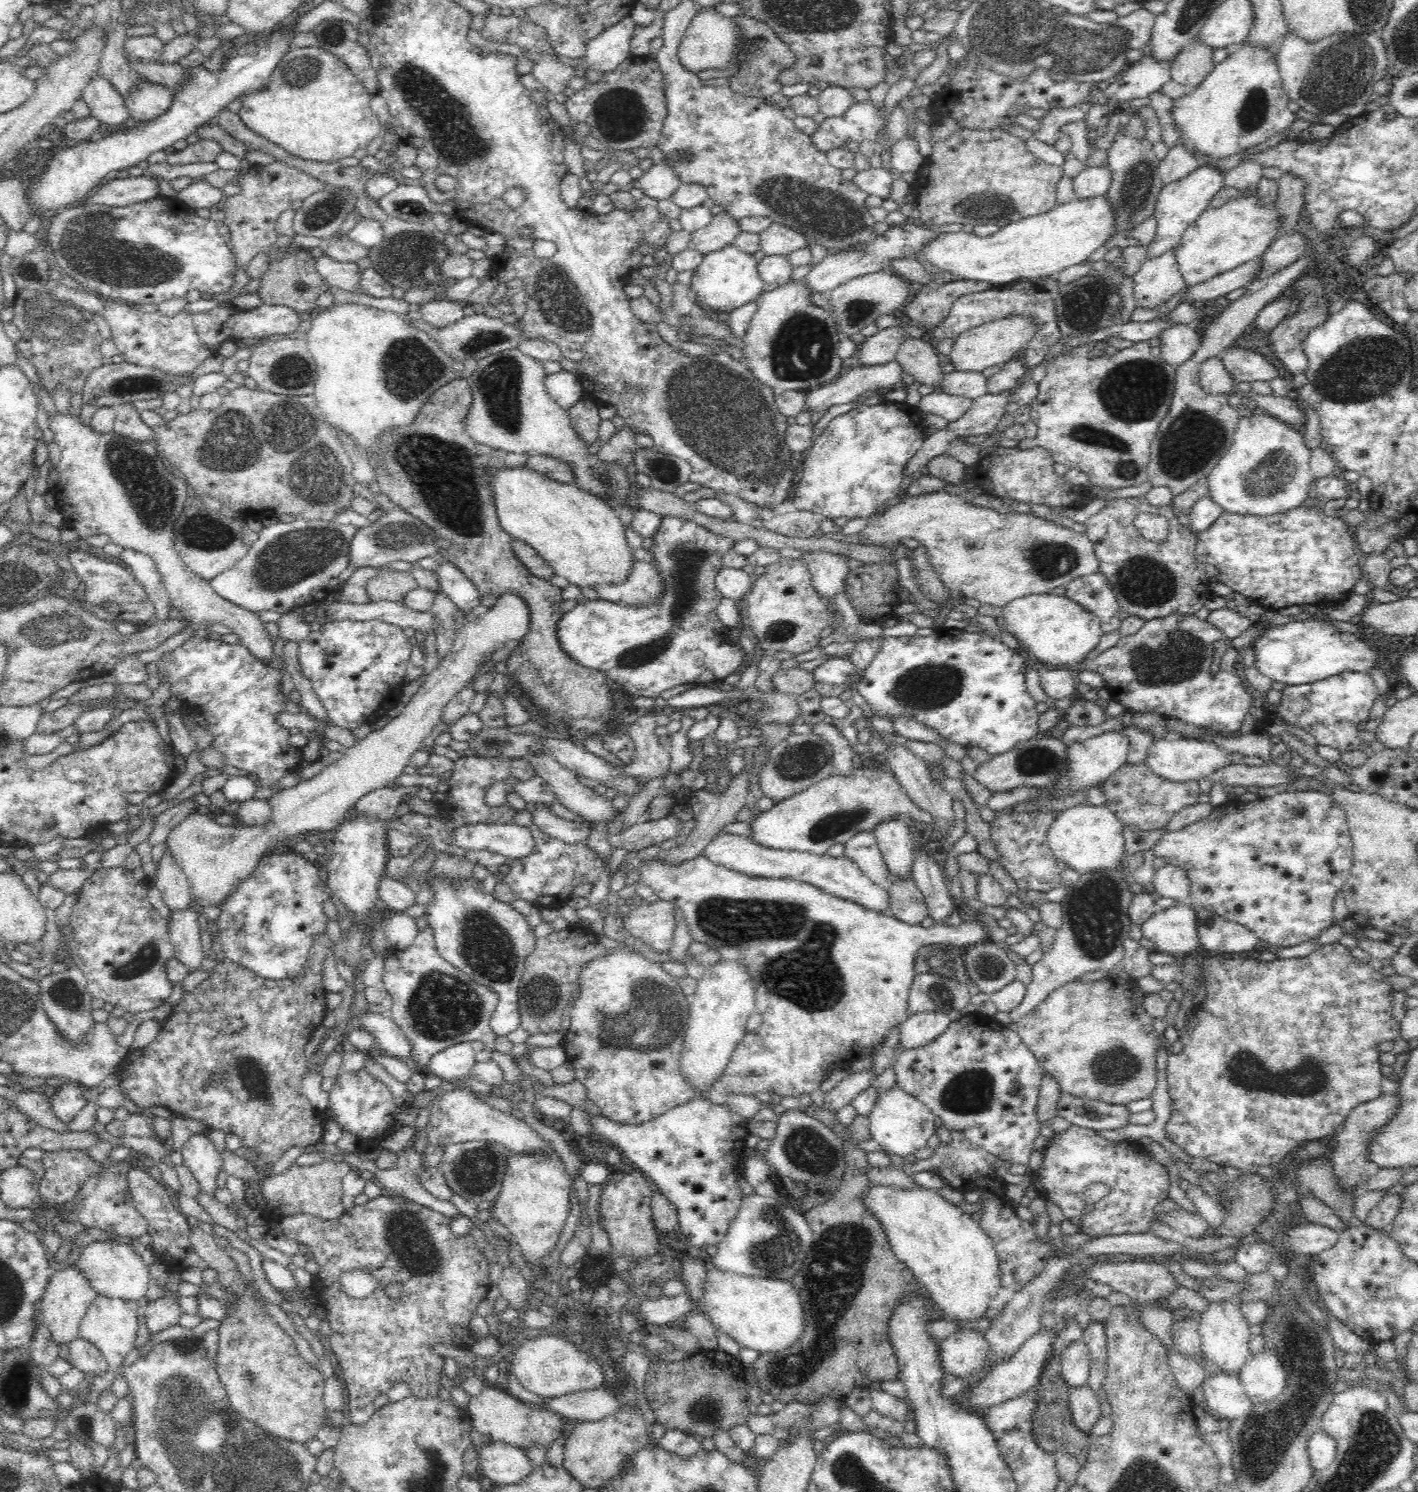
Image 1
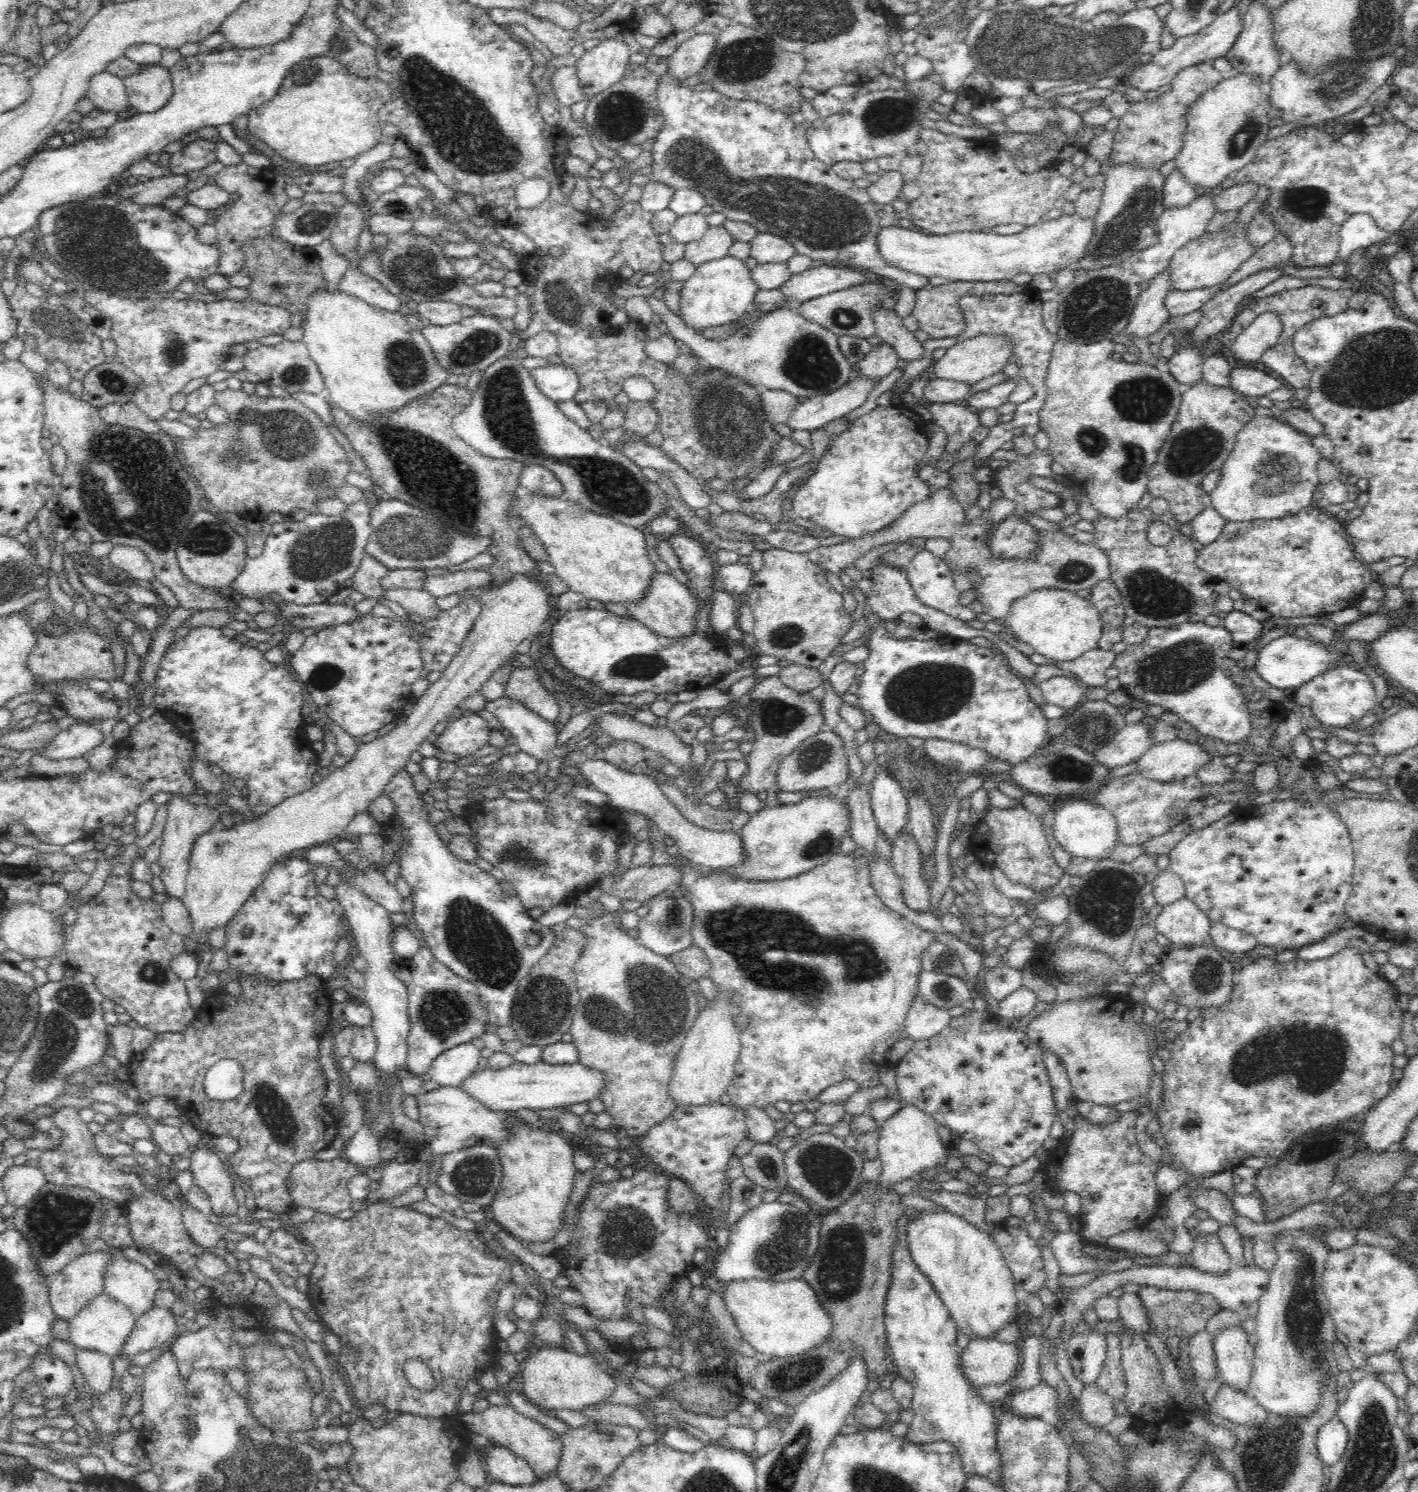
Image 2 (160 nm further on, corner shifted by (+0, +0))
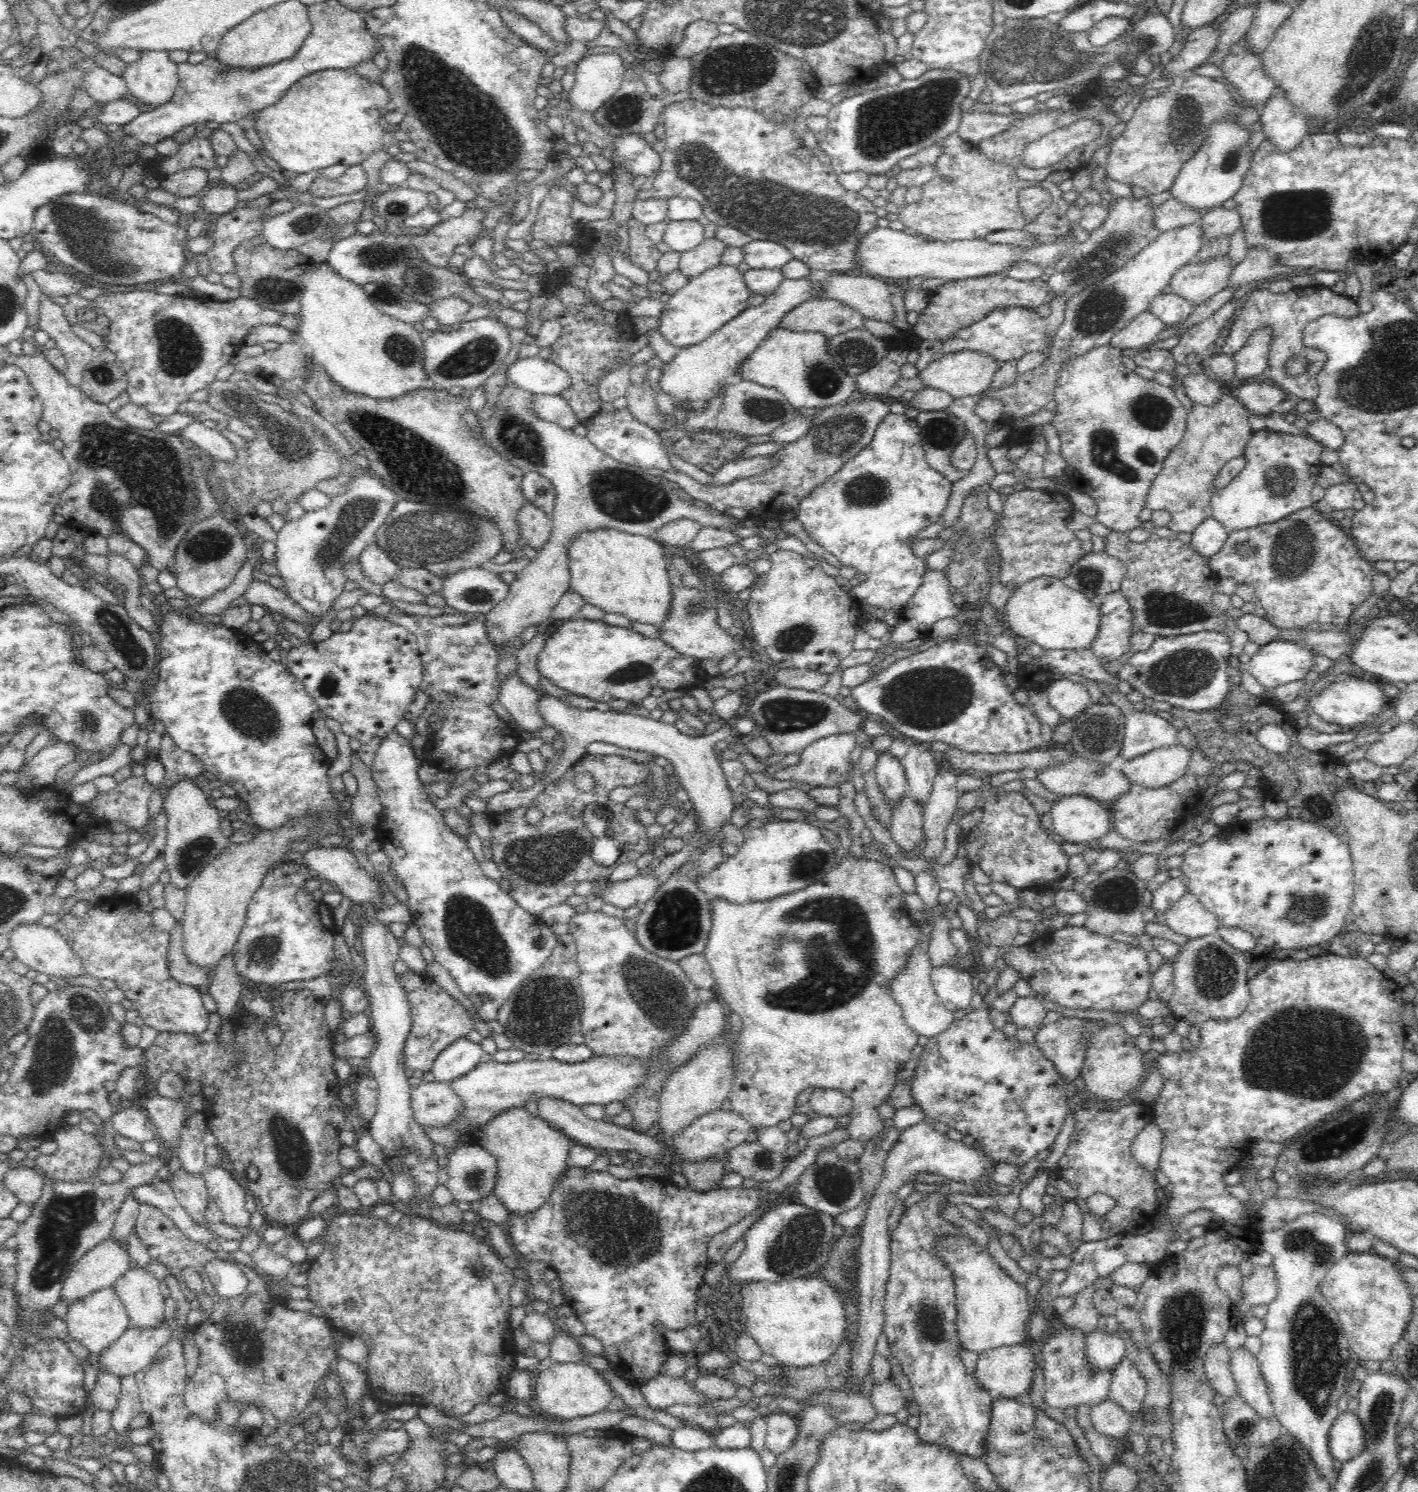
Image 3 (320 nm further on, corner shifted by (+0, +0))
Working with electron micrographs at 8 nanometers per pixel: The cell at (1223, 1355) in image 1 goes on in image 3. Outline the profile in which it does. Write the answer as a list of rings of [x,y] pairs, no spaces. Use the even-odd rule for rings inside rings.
[[[1245,1348],[1229,1350],[1229,1353],[1231,1371],[1238,1385],[1239,1396],[1256,1411],[1258,1416],[1268,1421],[1277,1421],[1269,1386],[1263,1379],[1257,1358]]]

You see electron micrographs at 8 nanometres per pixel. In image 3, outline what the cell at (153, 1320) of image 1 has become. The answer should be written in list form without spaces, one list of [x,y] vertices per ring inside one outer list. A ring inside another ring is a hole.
[[[166,1321],[155,1329],[128,1328],[116,1342],[99,1353],[100,1368],[118,1379],[134,1377],[154,1360],[158,1349],[170,1337],[171,1332]]]

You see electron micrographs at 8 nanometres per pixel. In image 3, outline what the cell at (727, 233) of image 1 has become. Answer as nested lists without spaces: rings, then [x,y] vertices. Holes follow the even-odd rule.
[[[716,237],[703,239],[694,250],[681,254],[680,273],[688,280],[694,280],[704,272],[710,272],[711,268],[721,262],[722,253],[726,248],[727,246]]]

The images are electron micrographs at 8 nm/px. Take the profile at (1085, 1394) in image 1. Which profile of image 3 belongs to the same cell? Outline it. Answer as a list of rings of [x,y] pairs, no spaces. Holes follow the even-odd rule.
[[[1109,1398],[1090,1409],[1094,1429],[1110,1438],[1126,1438],[1130,1430],[1138,1426],[1136,1418]]]

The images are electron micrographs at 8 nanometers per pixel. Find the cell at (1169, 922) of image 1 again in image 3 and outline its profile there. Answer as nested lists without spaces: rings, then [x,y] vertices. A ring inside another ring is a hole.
[[[1188,890],[1165,912],[1165,924],[1174,932],[1191,939],[1208,936],[1220,926],[1218,918],[1206,910],[1198,897]]]

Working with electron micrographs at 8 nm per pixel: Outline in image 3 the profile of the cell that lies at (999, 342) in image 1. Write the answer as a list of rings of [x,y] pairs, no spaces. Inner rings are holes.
[[[962,351],[947,354],[938,360],[933,360],[924,366],[917,374],[920,377],[922,388],[932,388],[948,393],[952,400],[966,398],[966,396],[982,395],[992,384],[992,376],[1001,368],[1000,362],[990,356],[972,351]]]

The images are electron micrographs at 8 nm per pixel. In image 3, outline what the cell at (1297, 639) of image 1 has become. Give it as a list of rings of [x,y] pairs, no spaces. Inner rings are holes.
[[[1278,640],[1260,646],[1250,656],[1246,668],[1265,691],[1272,691],[1276,686],[1302,680],[1310,671],[1312,658],[1304,647]]]

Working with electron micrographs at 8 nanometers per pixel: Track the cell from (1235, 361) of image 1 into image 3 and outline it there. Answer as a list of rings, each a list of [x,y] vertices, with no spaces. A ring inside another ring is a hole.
[[[1244,383],[1232,391],[1252,416],[1272,416],[1277,406],[1288,398],[1282,389],[1269,383]]]

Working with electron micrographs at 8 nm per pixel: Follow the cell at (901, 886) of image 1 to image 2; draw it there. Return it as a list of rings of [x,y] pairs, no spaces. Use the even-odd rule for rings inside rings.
[[[905,825],[891,841],[891,866],[902,883],[904,902],[914,910],[928,911],[929,888],[922,878],[921,852]]]

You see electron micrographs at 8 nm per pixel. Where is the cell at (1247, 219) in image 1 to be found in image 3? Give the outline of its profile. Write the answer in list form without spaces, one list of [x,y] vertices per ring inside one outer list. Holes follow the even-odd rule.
[[[1218,257],[1207,263],[1192,261],[1176,272],[1170,282],[1172,292],[1192,305],[1192,310],[1226,288],[1233,272],[1228,257]]]

